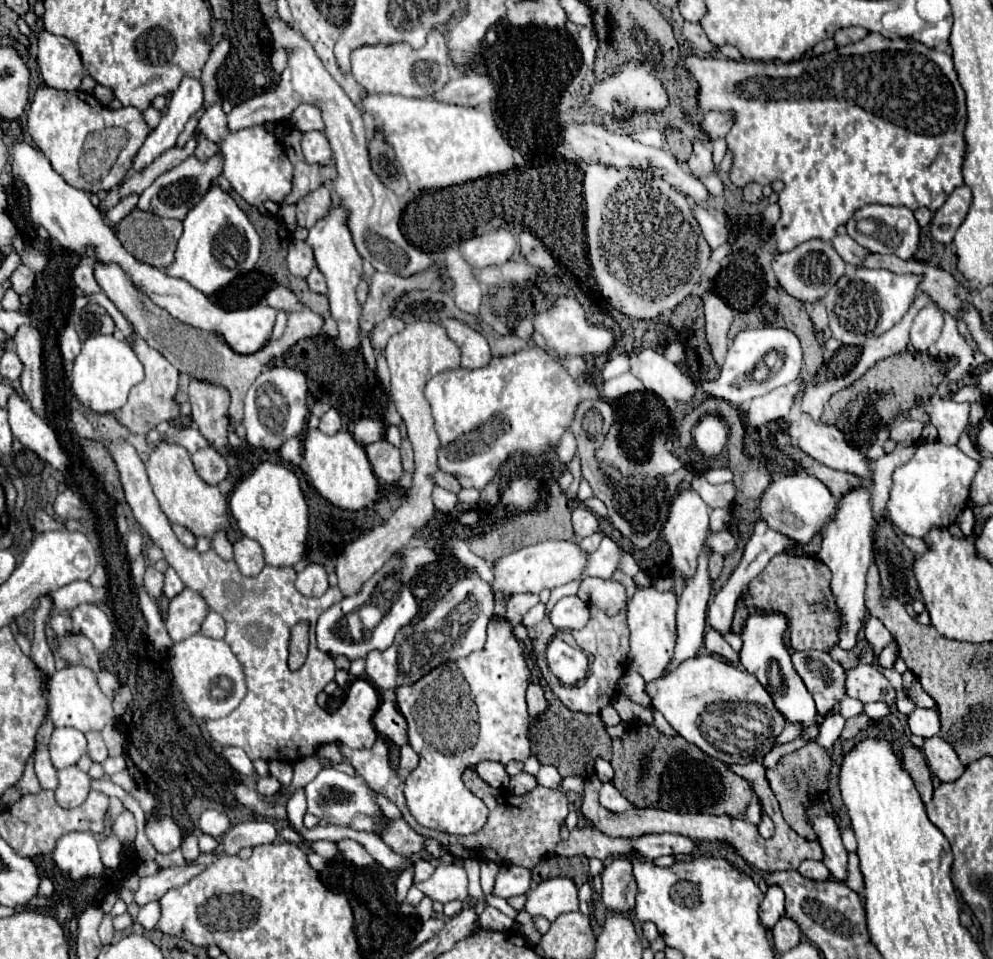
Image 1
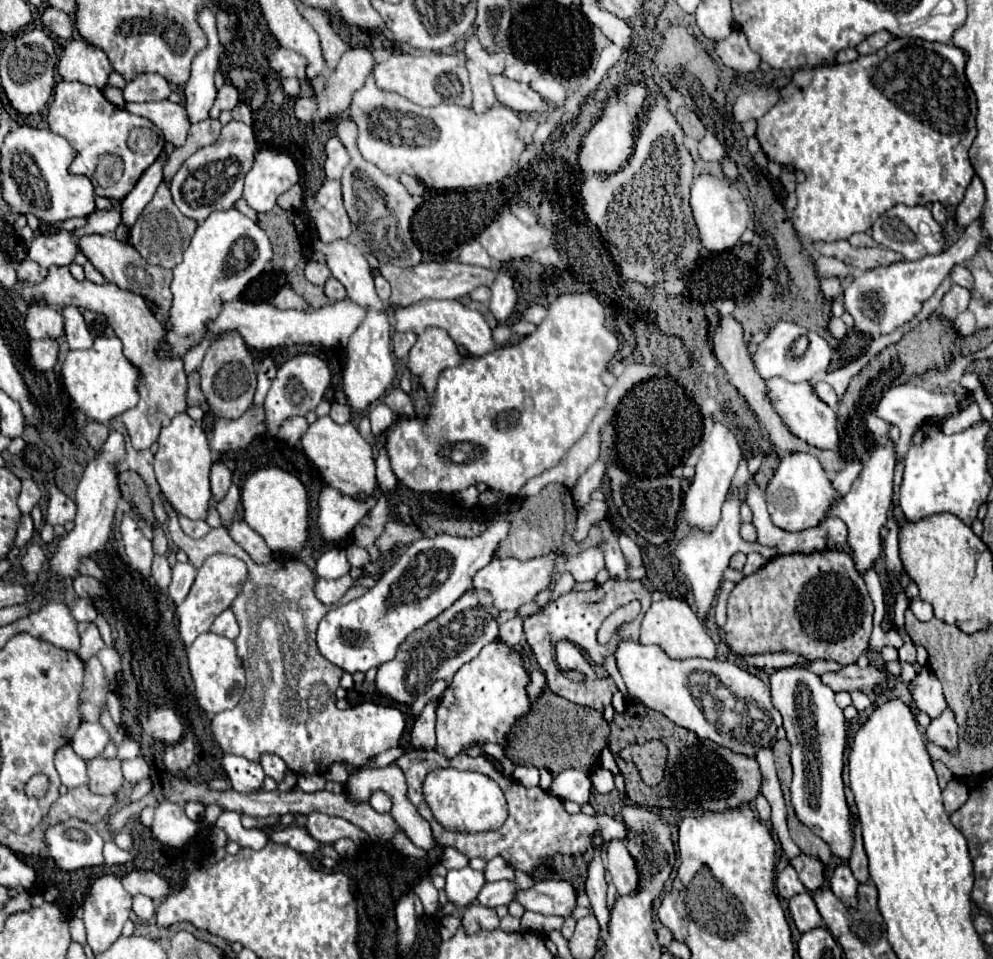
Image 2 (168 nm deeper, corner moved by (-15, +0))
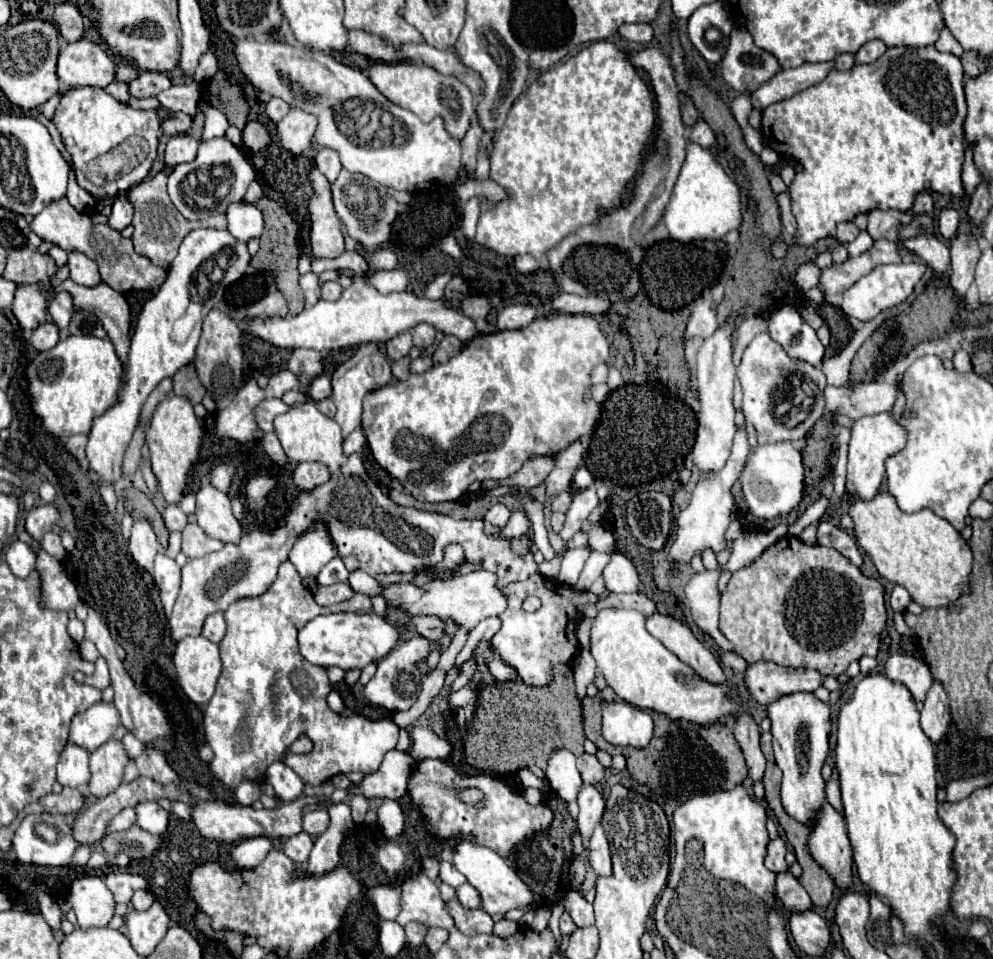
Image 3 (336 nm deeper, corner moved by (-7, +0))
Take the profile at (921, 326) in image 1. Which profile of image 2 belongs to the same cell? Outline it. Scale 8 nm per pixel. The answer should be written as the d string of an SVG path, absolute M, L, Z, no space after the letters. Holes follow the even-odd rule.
M954 285L942 299L942 309L940 309L940 315L944 315L946 319L956 319L958 313L966 311L970 303L970 291L966 287L960 287L960 285Z

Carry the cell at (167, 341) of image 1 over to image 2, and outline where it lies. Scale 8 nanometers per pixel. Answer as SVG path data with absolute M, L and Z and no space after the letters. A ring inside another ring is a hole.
M96 233L94 235L82 235L82 237L74 239L74 243L78 245L80 253L84 253L86 259L106 277L106 281L118 285L120 289L136 291L138 295L154 301L158 307L156 317L164 325L164 311L168 311L168 303L172 301L172 293L170 293L172 271L170 269L162 269L162 267L146 263L130 243L118 241L112 233L108 233L108 235L96 235Z

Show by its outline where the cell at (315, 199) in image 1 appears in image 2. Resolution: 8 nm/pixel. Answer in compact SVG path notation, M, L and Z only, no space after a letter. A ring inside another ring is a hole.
M326 181L318 193L314 195L314 201L310 205L310 217L316 223L316 231L322 243L332 243L338 239L348 239L350 237L350 219L344 211L342 205L342 191L340 191L340 181Z

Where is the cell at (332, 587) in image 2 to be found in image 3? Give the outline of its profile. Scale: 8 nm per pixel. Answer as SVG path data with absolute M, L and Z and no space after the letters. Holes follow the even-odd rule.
M334 583L334 585L328 585L328 587L318 587L314 591L314 599L318 605L334 605L334 603L340 603L344 599L350 599L354 595L352 587L348 587L348 583Z

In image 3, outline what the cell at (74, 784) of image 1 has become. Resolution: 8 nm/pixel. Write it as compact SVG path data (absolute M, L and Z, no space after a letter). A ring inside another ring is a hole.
M108 741L96 751L90 753L90 783L88 791L102 799L104 795L110 795L112 791L118 789L122 783L122 773L126 767L126 753L120 745L120 741Z

